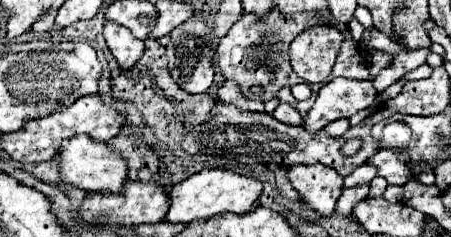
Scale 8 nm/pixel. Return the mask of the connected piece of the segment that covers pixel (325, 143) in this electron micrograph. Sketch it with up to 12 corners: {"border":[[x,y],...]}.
{"border":[[218,103],[186,153],[252,165],[322,163],[350,175],[380,145],[370,127],[354,157],[342,137],[308,133],[268,113]]}

